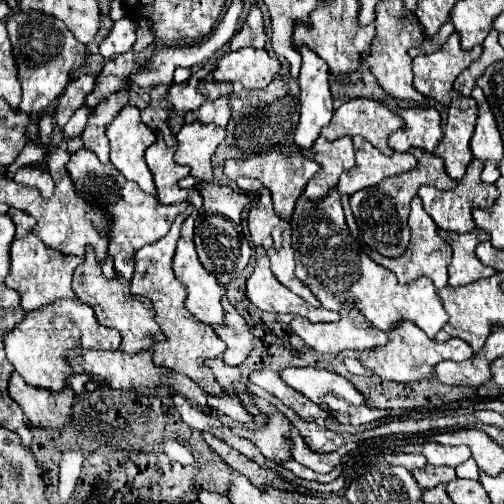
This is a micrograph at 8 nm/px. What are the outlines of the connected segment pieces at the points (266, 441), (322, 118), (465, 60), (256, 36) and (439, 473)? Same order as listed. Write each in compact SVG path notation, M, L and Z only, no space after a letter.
M251 396L251 400L269 418L269 422L261 430L251 430L251 432L245 428L231 428L233 434L251 440L259 448L259 452L269 460L275 460L275 462L289 460L291 458L291 452L289 452L291 440L287 436L289 436L291 422L273 404L265 402L263 398Z
M295 44L295 50L301 54L301 70L299 70L299 88L301 88L301 122L295 132L295 142L301 148L311 148L313 142L319 138L321 128L331 120L333 116L333 100L329 90L329 72L323 58L319 58L311 48L303 48L301 44Z
M453 32L437 52L413 58L413 86L425 98L433 98L443 106L449 106L455 78L479 56L481 46L463 50L459 46L459 34Z
M257 6L251 8L241 32L235 34L231 40L231 50L239 50L245 46L251 46L251 48L263 48L265 46L263 16L261 16L261 10Z
M425 466L425 468L415 468L411 472L415 476L415 480L419 482L421 488L435 488L437 484L449 484L451 480L455 480L455 468L451 466Z

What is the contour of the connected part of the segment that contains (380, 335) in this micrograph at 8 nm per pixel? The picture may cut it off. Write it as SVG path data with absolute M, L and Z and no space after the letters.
M343 308L343 312L339 312L339 314L341 314L339 322L325 322L325 324L313 324L303 316L293 316L289 326L299 338L305 340L307 346L311 346L313 350L317 350L321 354L339 354L343 350L369 350L369 348L387 344L385 332L381 332L373 324L367 324L367 320L363 320L363 316L359 316L359 312L355 312L355 308Z

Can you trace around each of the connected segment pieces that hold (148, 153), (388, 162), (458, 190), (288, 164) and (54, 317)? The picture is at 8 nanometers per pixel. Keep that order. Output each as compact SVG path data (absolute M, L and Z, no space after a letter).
M155 132L155 134L157 134L157 142L145 150L145 160L153 174L155 186L157 186L157 200L161 204L185 202L185 200L189 200L189 192L179 188L177 182L181 178L189 176L189 168L179 166L173 160L175 148L167 148L161 132Z
M363 136L353 138L355 144L355 168L343 172L339 178L337 190L341 194L355 194L363 188L379 184L383 178L409 172L415 168L417 160L413 154L403 152L403 154L393 154L393 156L383 156L369 140L363 140Z
M471 160L463 180L459 180L459 184L453 190L443 192L443 190L431 188L431 186L425 186L425 184L419 188L419 196L423 200L423 206L439 228L445 228L445 230L451 230L451 232L471 232L475 228L475 222L471 218L473 208L487 208L497 200L497 196L499 196L497 188L493 184L487 186L485 182L481 182L481 178L479 178L481 170L483 170L483 164L479 164L479 160Z
M259 152L253 154L251 158L243 158L243 160L227 160L225 162L225 174L235 180L239 176L249 176L249 178L257 178L263 182L265 188L269 188L271 196L273 196L273 204L275 204L275 212L283 218L283 220L291 220L291 212L295 202L299 200L299 196L303 194L303 188L307 184L309 178L313 178L319 172L319 164L307 156L303 156L301 152L295 154L283 154L283 152Z
M75 298L75 300L57 300L47 308L29 312L25 320L15 324L15 328L7 332L3 340L7 360L25 378L27 384L49 390L61 390L67 384L69 374L73 374L73 370L65 362L65 354L69 350L73 348L119 350L121 334L115 328L101 326L95 320L95 310Z

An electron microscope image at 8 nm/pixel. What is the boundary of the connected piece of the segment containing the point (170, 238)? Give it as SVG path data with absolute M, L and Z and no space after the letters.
M173 228L165 238L157 240L149 246L143 246L139 252L135 252L135 272L133 272L133 280L131 280L131 292L147 296L153 302L155 320L161 326L161 332L165 336L165 340L161 344L151 346L155 364L177 370L177 372L183 372L193 382L197 382L207 394L219 396L223 392L223 388L217 384L217 380L209 372L209 368L203 366L203 360L221 356L223 350L225 350L225 344L213 332L211 326L199 322L183 306L185 298L187 298L187 290L183 290L183 284L173 276L173 268L171 268L177 240L179 240L179 228Z

